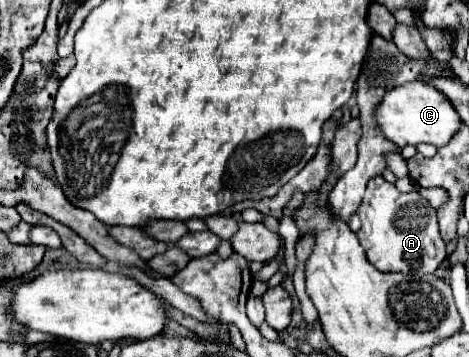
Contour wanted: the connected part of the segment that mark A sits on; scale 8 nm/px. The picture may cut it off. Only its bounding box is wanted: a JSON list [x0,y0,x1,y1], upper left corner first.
[357,177,447,275]

